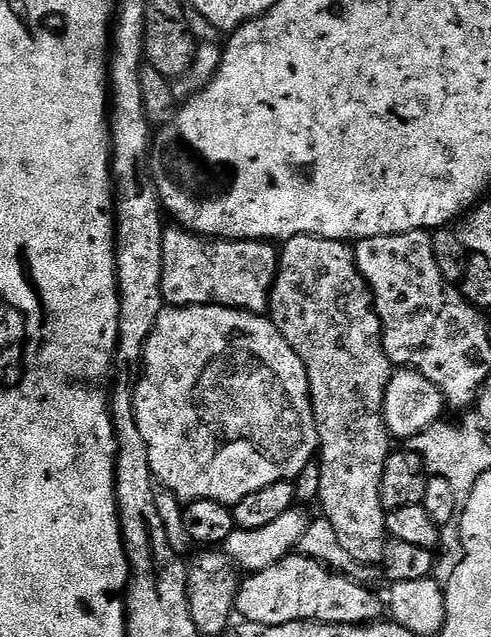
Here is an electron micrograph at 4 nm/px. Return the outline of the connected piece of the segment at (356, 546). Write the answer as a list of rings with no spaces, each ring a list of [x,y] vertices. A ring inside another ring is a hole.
[[[301,234],[295,238],[285,239],[280,246],[278,274],[274,277],[274,287],[270,290],[268,317],[273,322],[274,327],[278,329],[278,334],[284,336],[284,340],[288,340],[292,352],[296,352],[296,356],[300,356],[308,376],[310,407],[314,413],[314,423],[318,429],[318,453],[316,459],[320,468],[320,488],[316,502],[318,506],[322,505],[322,510],[320,510],[321,517],[326,518],[328,524],[332,524],[332,529],[336,532],[344,552],[348,552],[348,556],[352,556],[352,560],[363,564],[381,563],[384,556],[384,548],[388,541],[386,532],[386,516],[388,512],[383,508],[380,500],[380,480],[383,476],[384,464],[388,460],[390,453],[392,453],[392,446],[390,446],[392,445],[392,439],[382,415],[382,404],[386,389],[390,383],[392,367],[388,356],[382,351],[382,335],[370,296],[370,288],[366,285],[366,281],[363,280],[357,266],[354,265],[353,249],[346,242],[338,242],[335,238],[317,238],[314,234]]]

